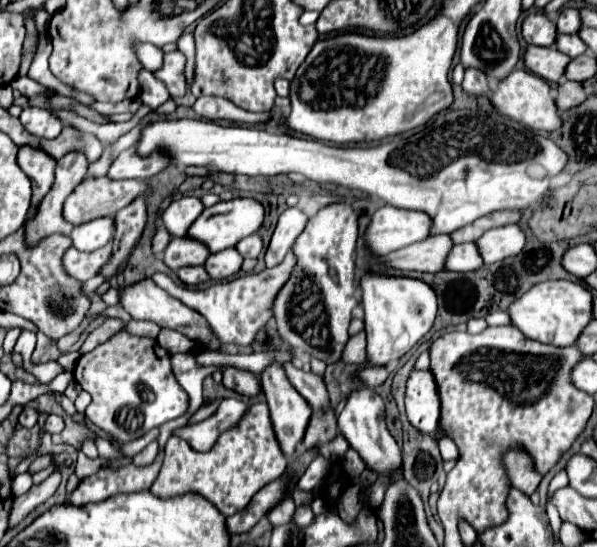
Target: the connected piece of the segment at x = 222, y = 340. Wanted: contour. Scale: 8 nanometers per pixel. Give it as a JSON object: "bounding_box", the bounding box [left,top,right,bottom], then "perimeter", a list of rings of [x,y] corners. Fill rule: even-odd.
{"bounding_box":[153,252,295,346],"perimeter":[[[289,252],[285,260],[275,268],[265,268],[263,272],[251,272],[243,274],[231,282],[217,282],[205,290],[193,290],[183,284],[173,282],[167,274],[153,274],[153,282],[167,290],[171,296],[177,296],[183,304],[197,310],[209,324],[213,336],[219,340],[219,344],[239,344],[249,346],[257,332],[267,324],[271,314],[271,304],[279,292],[279,288],[285,284],[291,268],[295,266],[295,256]]]}

